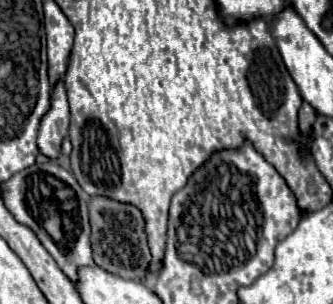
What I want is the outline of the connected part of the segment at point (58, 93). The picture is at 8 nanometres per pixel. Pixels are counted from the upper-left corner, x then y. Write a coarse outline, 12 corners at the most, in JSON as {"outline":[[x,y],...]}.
{"outline":[[64,83],[52,91],[52,107],[40,123],[38,149],[58,159],[68,133]]}

